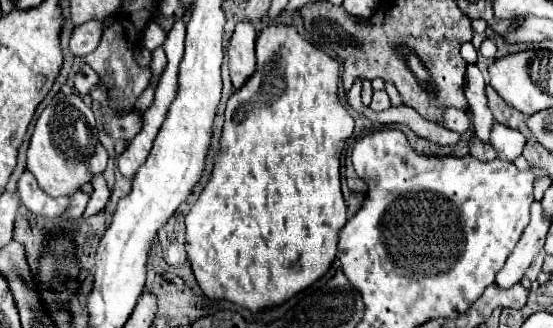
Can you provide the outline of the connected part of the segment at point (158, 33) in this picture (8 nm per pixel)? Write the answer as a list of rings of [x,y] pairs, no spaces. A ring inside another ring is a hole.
[[[156,21],[154,23],[148,23],[148,29],[144,31],[144,47],[146,49],[150,49],[150,51],[154,51],[154,49],[158,49],[158,47],[162,47],[164,45],[164,41],[166,41],[166,29],[162,29]]]

